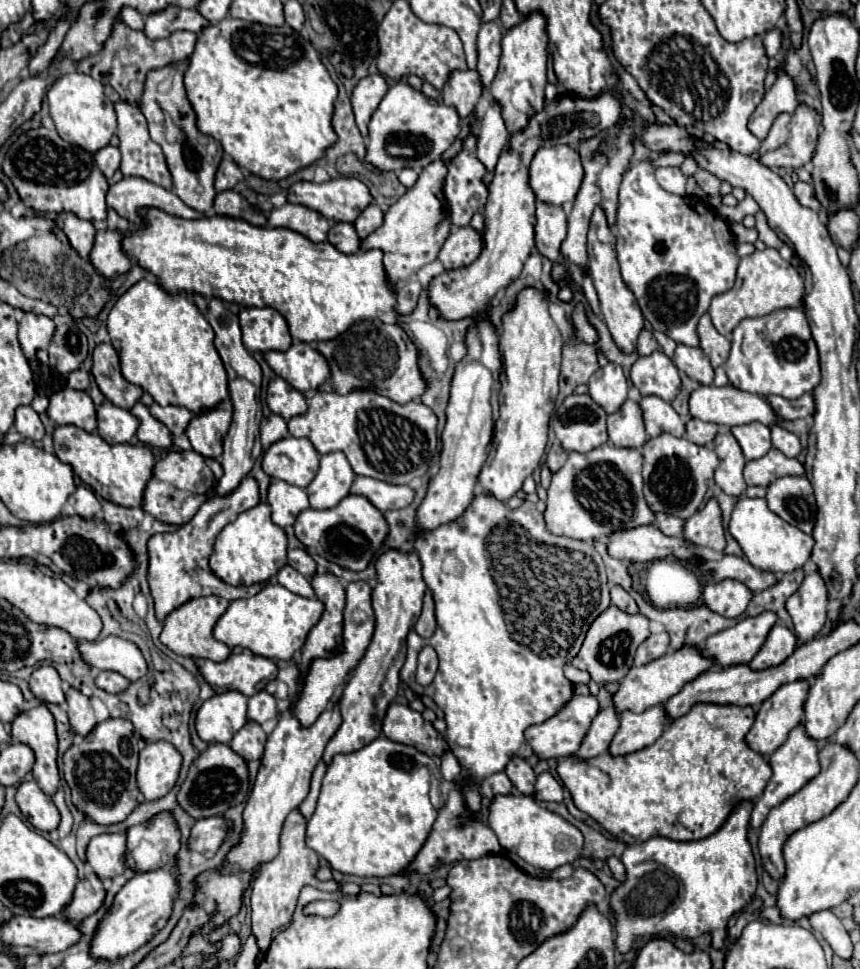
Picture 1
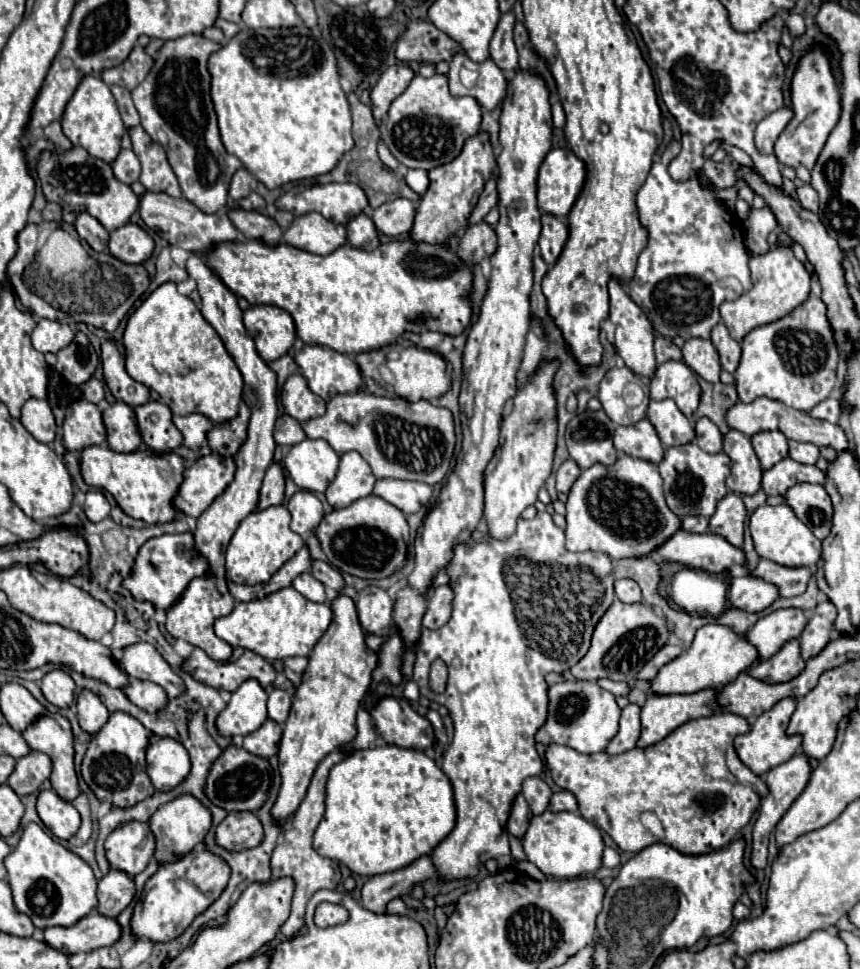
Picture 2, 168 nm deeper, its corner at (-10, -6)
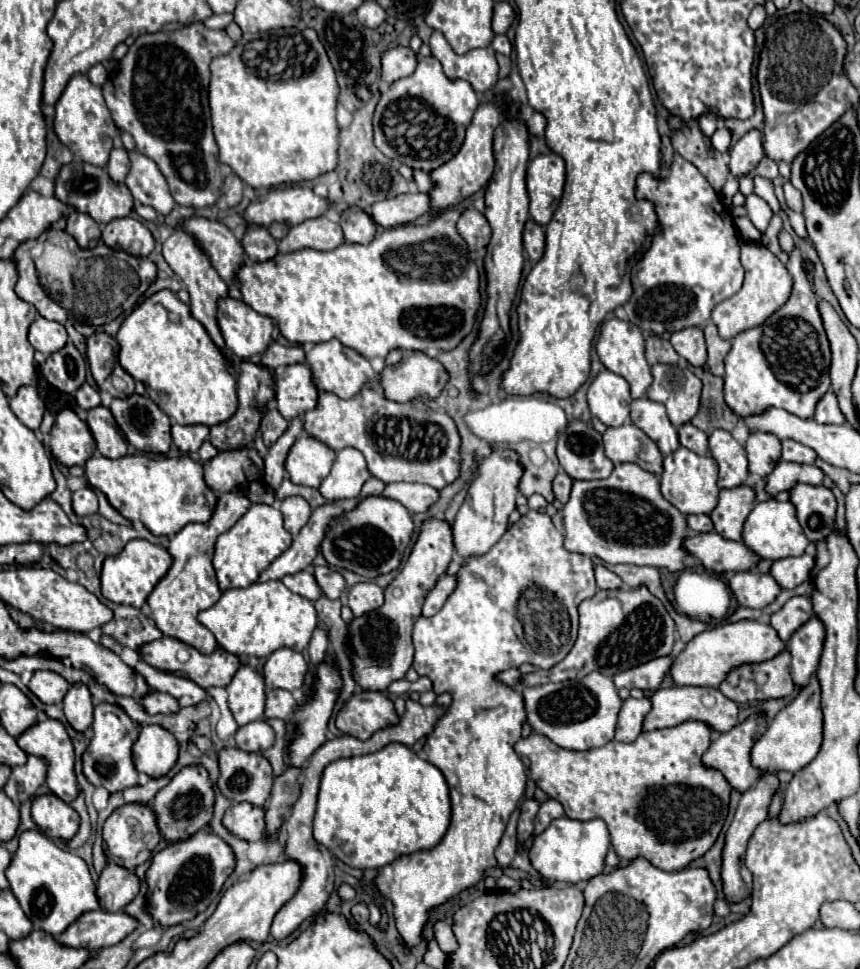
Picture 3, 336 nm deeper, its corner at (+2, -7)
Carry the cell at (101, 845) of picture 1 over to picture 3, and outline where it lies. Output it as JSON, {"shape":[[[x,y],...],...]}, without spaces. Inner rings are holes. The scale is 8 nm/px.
{"shape":[[[130,802],[130,804],[116,808],[108,816],[108,820],[104,822],[102,838],[104,838],[104,852],[106,852],[108,860],[132,870],[132,868],[144,864],[152,856],[152,850],[158,846],[162,834],[160,834],[158,818],[156,818],[152,806],[140,804],[140,802]]]}

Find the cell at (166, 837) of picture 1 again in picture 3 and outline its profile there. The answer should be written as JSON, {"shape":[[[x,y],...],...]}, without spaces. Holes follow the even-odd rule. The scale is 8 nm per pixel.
{"shape":[[[186,766],[182,768],[168,786],[164,786],[152,804],[156,816],[158,816],[158,824],[162,830],[162,836],[168,838],[170,842],[176,842],[184,836],[190,836],[192,832],[198,832],[200,828],[204,828],[214,812],[214,788],[210,782],[210,776],[206,772],[204,766]]]}

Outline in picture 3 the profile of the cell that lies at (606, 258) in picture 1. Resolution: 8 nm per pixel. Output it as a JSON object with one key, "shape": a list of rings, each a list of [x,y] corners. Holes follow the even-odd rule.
{"shape":[[[616,318],[606,320],[600,328],[596,352],[598,352],[600,362],[610,372],[626,378],[626,382],[630,384],[632,398],[642,398],[646,394],[648,386],[652,384],[652,374],[650,374],[650,364],[646,362],[646,356],[644,356],[644,336],[636,326],[630,326],[630,322],[622,322]]]}

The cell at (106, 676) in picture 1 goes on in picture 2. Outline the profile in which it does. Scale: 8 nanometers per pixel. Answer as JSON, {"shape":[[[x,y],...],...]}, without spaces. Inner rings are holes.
{"shape":[[[128,679],[128,685],[122,689],[126,697],[140,709],[144,711],[160,711],[166,707],[168,697],[166,691],[152,683],[152,681],[142,681],[142,679]]]}

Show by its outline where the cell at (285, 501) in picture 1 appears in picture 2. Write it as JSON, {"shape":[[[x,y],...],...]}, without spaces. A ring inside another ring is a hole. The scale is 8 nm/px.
{"shape":[[[296,491],[288,501],[288,511],[292,515],[290,529],[298,535],[306,535],[308,531],[314,531],[314,527],[324,517],[324,509],[318,497],[314,497],[310,491]]]}

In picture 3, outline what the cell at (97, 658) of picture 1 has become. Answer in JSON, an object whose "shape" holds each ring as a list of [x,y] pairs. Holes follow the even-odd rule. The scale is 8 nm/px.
{"shape":[[[138,662],[134,668],[136,668],[136,672],[140,672],[148,680],[148,684],[154,690],[160,690],[160,692],[174,696],[180,702],[180,706],[194,706],[194,704],[206,702],[210,698],[208,690],[200,688],[196,682],[192,682],[184,676],[160,672],[160,670],[144,664],[144,662]]]}

